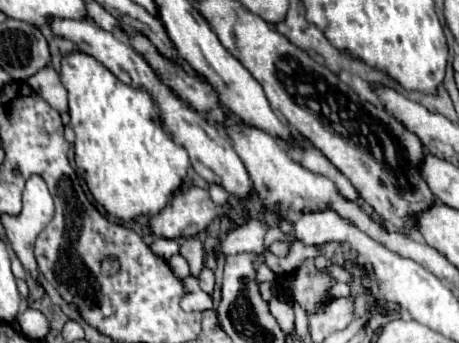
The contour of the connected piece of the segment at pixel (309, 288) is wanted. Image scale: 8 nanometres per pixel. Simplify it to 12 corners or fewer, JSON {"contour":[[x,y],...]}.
{"contour":[[306,260],[284,288],[306,312],[328,302],[326,290],[334,282],[350,282],[342,266],[330,274]]}

